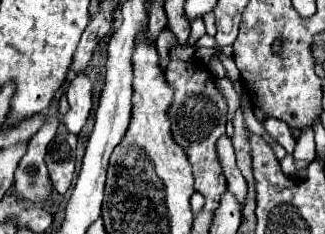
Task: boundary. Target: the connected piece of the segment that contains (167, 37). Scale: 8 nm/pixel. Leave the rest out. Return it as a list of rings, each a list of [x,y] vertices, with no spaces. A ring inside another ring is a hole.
[[[165,28],[161,34],[159,34],[159,38],[157,38],[157,48],[159,48],[159,54],[161,54],[161,68],[165,70],[165,66],[169,64],[169,48],[171,46],[175,46],[177,44],[177,40],[173,38],[173,34]]]

